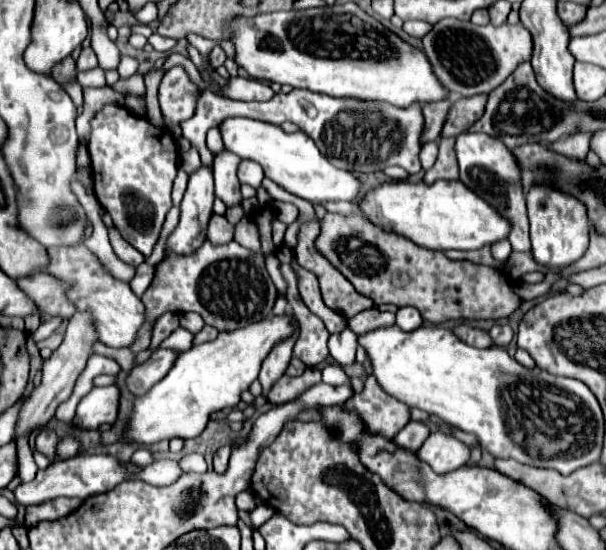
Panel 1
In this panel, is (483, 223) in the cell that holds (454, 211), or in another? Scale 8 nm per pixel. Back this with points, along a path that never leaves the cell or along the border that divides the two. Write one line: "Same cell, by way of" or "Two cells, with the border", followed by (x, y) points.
Same cell, by way of (468, 223)

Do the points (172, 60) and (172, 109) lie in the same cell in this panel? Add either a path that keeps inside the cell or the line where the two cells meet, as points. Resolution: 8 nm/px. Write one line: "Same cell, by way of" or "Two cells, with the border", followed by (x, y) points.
Two cells, with the border (164, 73), (167, 73), (175, 66), (184, 66), (192, 79), (200, 87), (204, 88)

